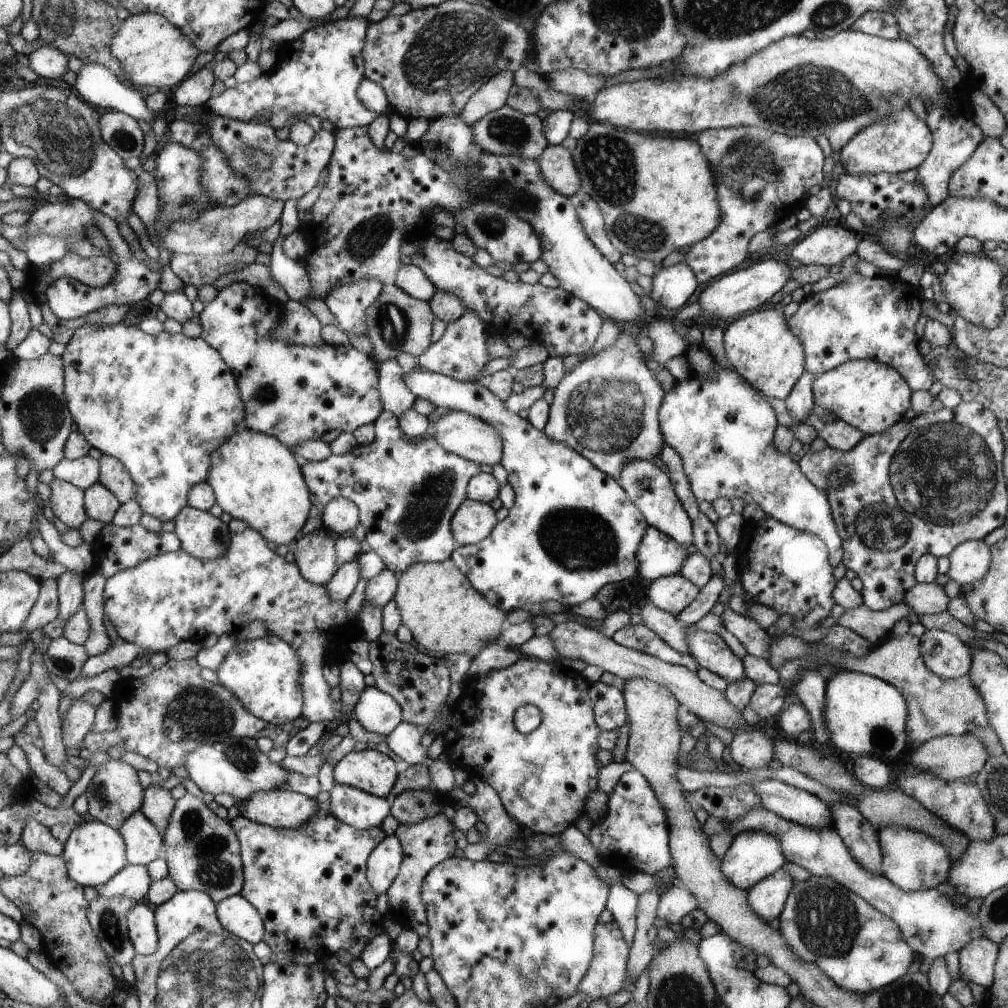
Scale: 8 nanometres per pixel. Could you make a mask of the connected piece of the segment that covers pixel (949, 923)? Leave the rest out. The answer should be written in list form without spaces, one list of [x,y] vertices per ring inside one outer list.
[[[759,805],[734,822],[709,815],[702,830],[708,838],[724,832],[731,833],[734,837],[744,832],[770,833],[772,837],[781,842],[788,862],[805,868],[812,875],[829,877],[838,881],[839,884],[852,890],[868,904],[878,909],[879,912],[894,920],[902,930],[903,940],[915,950],[916,955],[920,954],[923,959],[928,958],[929,961],[944,959],[946,954],[959,952],[972,940],[984,937],[979,921],[967,910],[966,906],[953,904],[948,896],[942,896],[935,888],[905,892],[883,875],[867,872],[855,860],[850,850],[843,844],[843,838],[833,828],[807,828],[785,820]]]

